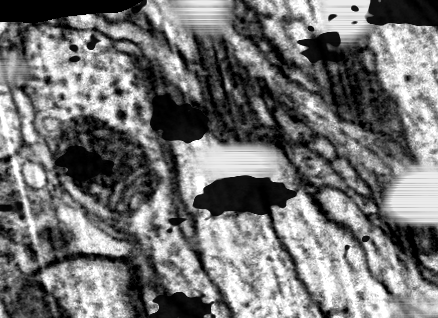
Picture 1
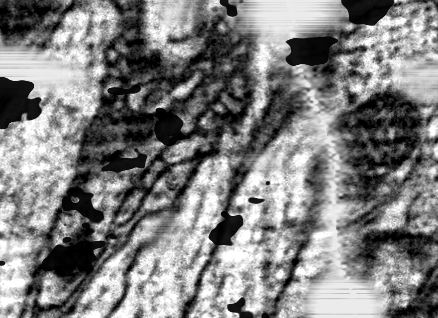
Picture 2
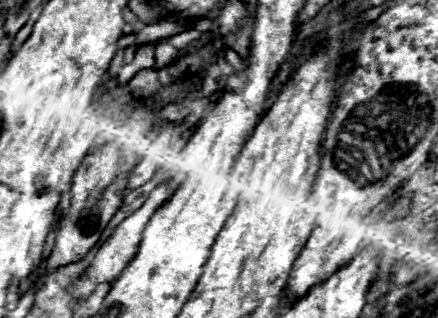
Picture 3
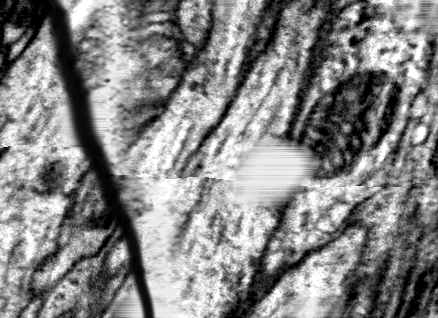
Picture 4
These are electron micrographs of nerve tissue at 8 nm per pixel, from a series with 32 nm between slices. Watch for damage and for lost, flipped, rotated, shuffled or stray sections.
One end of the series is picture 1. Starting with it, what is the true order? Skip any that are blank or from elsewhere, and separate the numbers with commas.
1, 2, 3, 4

